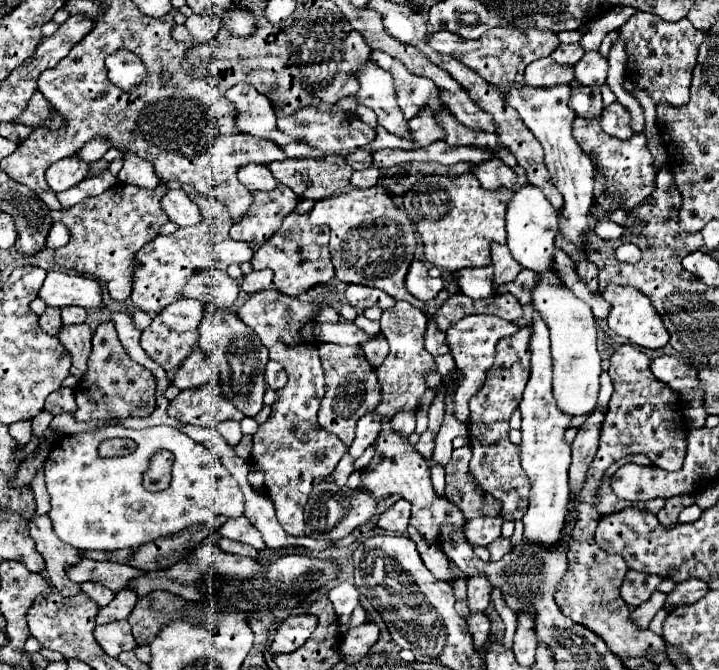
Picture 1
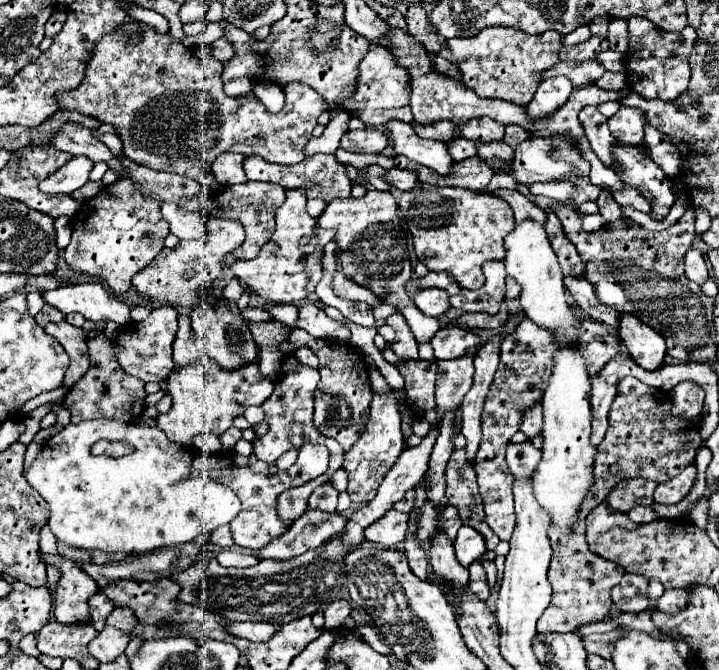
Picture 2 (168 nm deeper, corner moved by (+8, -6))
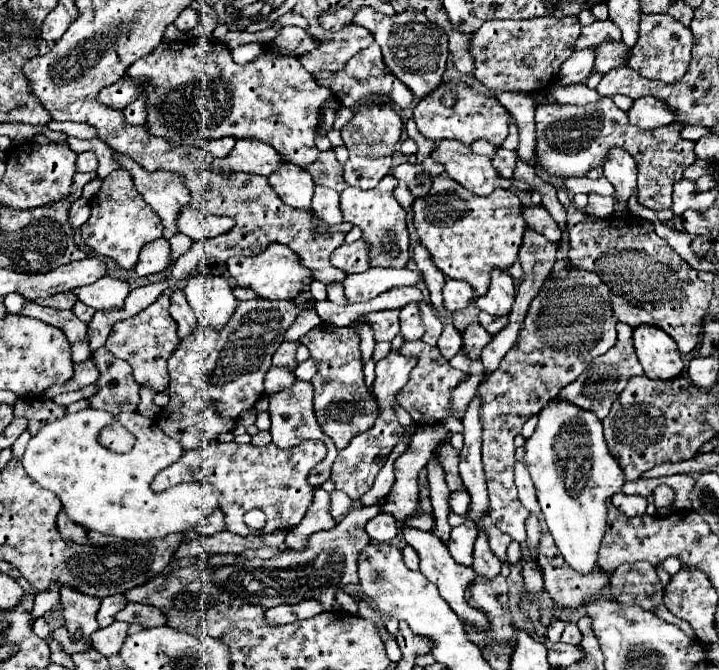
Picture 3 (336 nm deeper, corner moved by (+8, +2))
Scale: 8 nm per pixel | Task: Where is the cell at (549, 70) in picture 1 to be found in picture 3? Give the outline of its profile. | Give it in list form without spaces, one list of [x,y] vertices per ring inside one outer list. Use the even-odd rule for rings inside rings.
[[[604,42],[596,46],[596,62],[594,62],[594,72],[606,74],[612,68],[622,66],[628,60],[630,48],[626,48],[622,42]]]

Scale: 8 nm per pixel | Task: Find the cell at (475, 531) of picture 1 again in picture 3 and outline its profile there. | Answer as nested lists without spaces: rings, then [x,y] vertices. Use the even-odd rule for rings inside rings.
[[[466,518],[464,524],[452,530],[448,540],[448,550],[458,564],[464,564],[464,566],[472,564],[472,548],[474,548],[476,536],[478,536],[478,528],[472,522],[472,518]]]

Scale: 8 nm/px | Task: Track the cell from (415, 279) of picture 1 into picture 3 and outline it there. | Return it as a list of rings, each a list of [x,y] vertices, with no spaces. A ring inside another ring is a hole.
[[[448,278],[444,284],[444,290],[442,290],[442,296],[444,296],[444,308],[448,312],[456,312],[456,310],[462,310],[464,306],[468,306],[472,296],[476,296],[476,294],[474,294],[472,286],[468,286],[466,282]]]

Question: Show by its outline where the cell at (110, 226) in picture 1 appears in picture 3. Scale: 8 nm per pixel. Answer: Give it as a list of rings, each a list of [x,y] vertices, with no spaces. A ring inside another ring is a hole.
[[[114,170],[102,180],[102,186],[98,194],[92,198],[90,208],[90,220],[80,226],[82,244],[96,256],[112,258],[124,270],[134,268],[140,250],[148,242],[158,240],[164,234],[164,228],[158,228],[160,216],[142,200],[142,196],[132,184],[132,178],[124,170]]]

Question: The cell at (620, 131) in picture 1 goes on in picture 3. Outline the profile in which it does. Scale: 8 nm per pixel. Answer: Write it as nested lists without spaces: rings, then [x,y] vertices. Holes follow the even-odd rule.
[[[644,96],[644,98],[634,100],[634,104],[630,106],[626,114],[630,122],[638,126],[640,130],[652,130],[652,128],[674,122],[674,114],[670,112],[670,108],[654,96]]]

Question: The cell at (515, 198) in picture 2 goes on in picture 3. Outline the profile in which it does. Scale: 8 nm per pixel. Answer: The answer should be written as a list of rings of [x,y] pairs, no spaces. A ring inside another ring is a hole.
[[[524,206],[522,208],[522,218],[526,222],[526,228],[536,230],[544,238],[548,238],[550,242],[560,240],[558,224],[554,222],[554,218],[548,214],[546,208],[542,208],[542,206]]]

